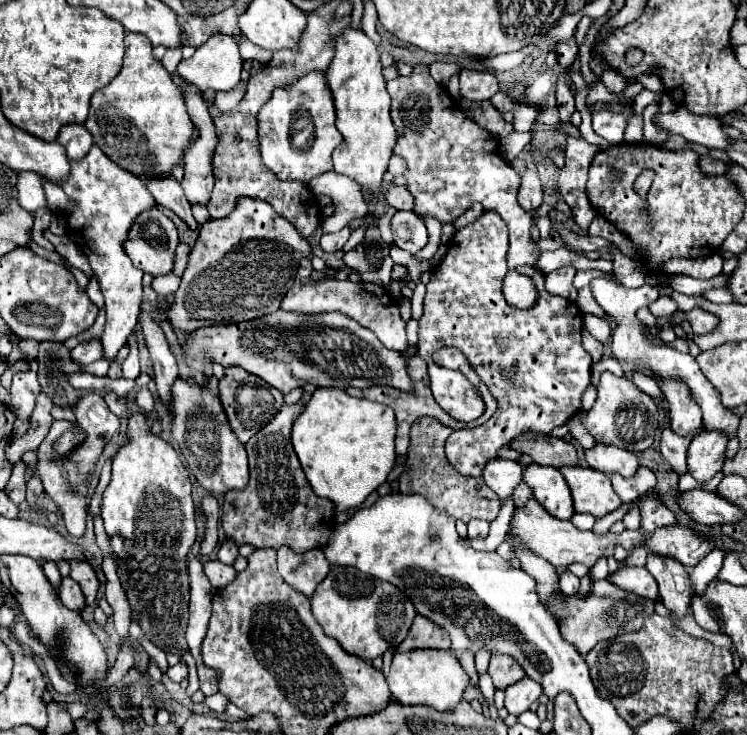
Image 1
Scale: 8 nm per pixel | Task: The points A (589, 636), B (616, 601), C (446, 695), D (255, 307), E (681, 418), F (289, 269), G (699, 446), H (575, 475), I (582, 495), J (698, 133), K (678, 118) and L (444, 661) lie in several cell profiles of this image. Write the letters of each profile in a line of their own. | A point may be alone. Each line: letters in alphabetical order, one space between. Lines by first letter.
A B
C L
D F
E
G
H I
J K

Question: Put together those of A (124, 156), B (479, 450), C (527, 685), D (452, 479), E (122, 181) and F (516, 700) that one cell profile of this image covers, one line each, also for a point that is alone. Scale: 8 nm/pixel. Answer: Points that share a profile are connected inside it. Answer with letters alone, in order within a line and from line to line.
A
B
C F
D
E

